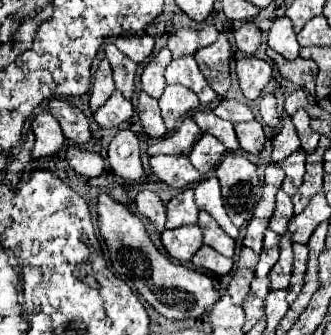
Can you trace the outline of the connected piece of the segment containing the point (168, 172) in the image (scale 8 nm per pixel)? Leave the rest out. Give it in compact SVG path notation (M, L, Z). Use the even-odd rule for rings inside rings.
M152 156L150 158L152 172L172 188L184 188L200 182L202 174L190 164L188 156Z

